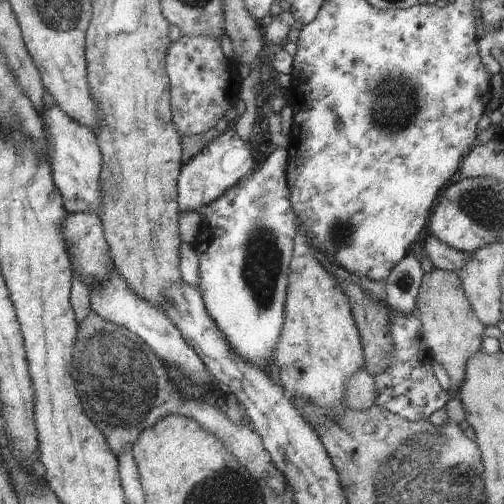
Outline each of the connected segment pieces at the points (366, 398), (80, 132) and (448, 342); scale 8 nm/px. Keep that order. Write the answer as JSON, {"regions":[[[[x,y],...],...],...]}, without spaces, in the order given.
{"regions":[[[[365,370],[355,372],[353,378],[347,384],[345,406],[349,410],[363,412],[363,410],[369,410],[371,406],[375,406],[375,400],[377,400],[377,384],[375,384],[375,378],[371,374],[367,374]]],[[[47,92],[45,96],[47,110],[41,112],[45,116],[45,124],[49,130],[49,138],[53,140],[53,156],[51,156],[51,168],[57,188],[61,190],[65,198],[65,210],[69,214],[99,214],[103,204],[103,186],[101,186],[101,168],[103,168],[103,156],[99,144],[95,144],[95,134],[77,124],[71,116],[67,116],[53,94]]],[[[435,268],[427,274],[423,272],[415,300],[415,312],[423,326],[421,338],[427,342],[431,360],[435,360],[445,370],[445,374],[449,376],[449,394],[457,396],[465,380],[465,366],[481,352],[485,338],[483,324],[477,320],[469,300],[465,298],[459,276],[455,272],[435,270]]]]}

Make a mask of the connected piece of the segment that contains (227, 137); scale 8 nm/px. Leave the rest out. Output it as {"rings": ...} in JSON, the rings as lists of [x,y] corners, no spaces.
{"rings":[[[225,130],[215,140],[211,140],[197,156],[193,156],[187,164],[181,166],[177,176],[177,208],[179,212],[197,212],[199,208],[205,208],[209,202],[219,198],[227,188],[235,186],[239,180],[249,176],[253,172],[255,162],[255,150],[241,140],[235,130]]]}

